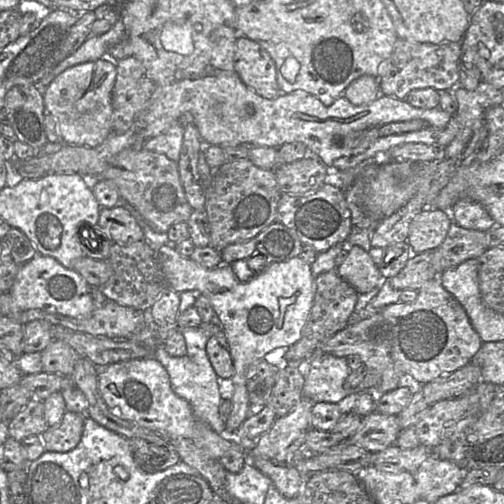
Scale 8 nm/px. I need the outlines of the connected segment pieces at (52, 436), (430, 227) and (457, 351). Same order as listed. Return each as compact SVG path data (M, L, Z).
M66 411L62 421L48 427L40 435L47 452L65 453L73 450L80 442L84 429L85 415Z
M428 207L411 222L406 242L415 254L432 251L443 243L451 224L450 211Z
M438 278L427 281L418 290L414 302L393 303L380 311L390 329L391 357L395 368L404 376L404 380L414 385L427 384L462 368L471 361L483 343L473 329L462 305L443 287Z

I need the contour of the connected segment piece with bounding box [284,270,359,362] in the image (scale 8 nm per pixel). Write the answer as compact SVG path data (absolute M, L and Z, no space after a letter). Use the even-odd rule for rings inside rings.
M336 270L323 272L315 277L314 302L309 318L301 338L288 348L284 354L284 359L287 362L309 360L317 352L317 348L323 341L331 338L348 325L348 319L354 312L358 295L356 290L337 274Z

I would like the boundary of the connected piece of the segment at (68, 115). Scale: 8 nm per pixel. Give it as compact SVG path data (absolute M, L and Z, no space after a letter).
M105 57L65 69L46 88L45 109L55 118L66 144L96 147L112 133L112 91L116 76L117 63Z

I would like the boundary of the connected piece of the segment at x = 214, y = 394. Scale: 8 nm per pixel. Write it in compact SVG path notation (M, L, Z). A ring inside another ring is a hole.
M200 326L183 329L181 333L187 348L184 356L173 357L169 355L165 345L160 344L154 349L153 357L166 369L174 393L191 405L195 416L211 426L223 438L230 438L232 432L226 431L225 422L219 413L221 395L218 386L218 376L206 352L206 344L210 335Z

